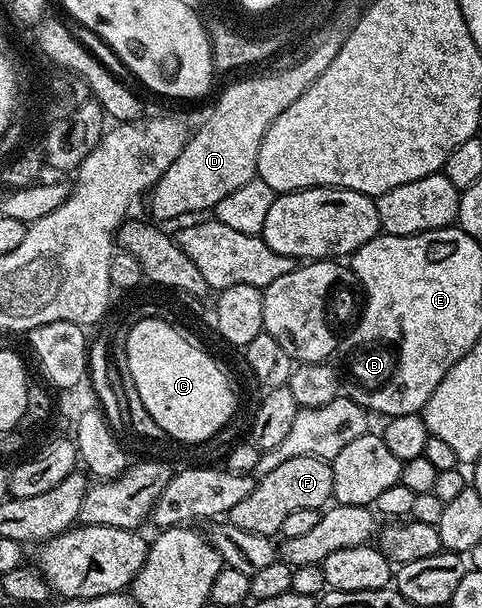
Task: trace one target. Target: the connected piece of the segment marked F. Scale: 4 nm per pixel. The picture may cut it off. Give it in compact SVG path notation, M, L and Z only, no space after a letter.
M296 457L287 459L287 463L279 463L279 467L275 467L275 471L260 474L259 483L254 484L251 495L247 495L247 499L243 499L243 503L231 507L227 519L232 525L243 531L273 537L280 534L287 515L308 509L321 511L332 501L332 464L323 457Z

